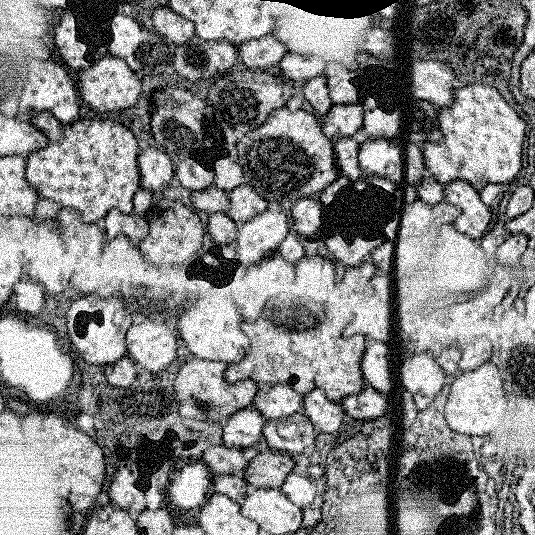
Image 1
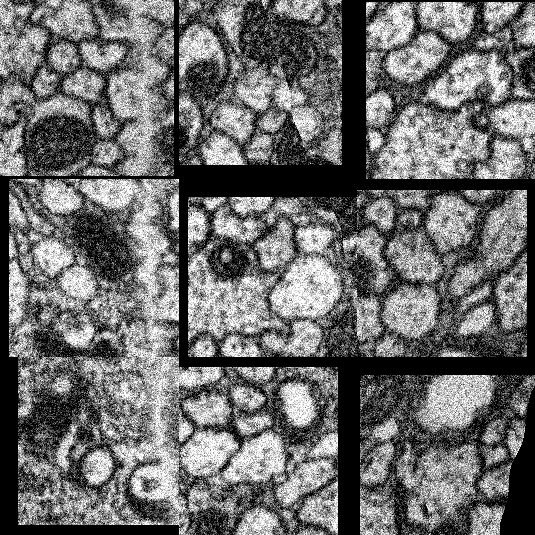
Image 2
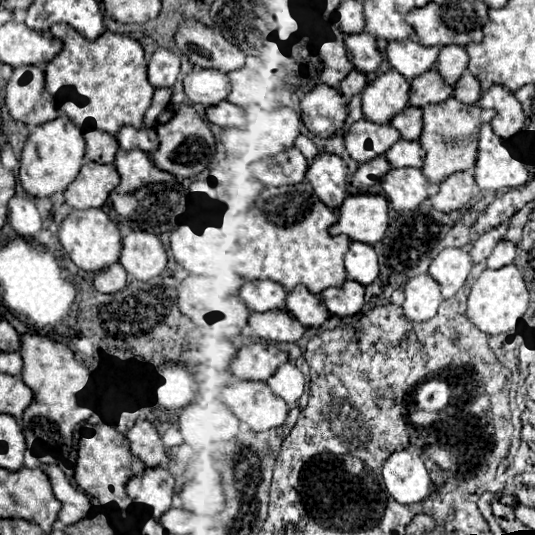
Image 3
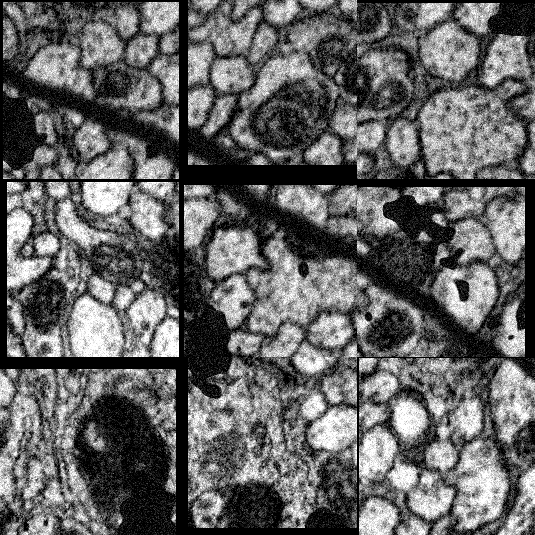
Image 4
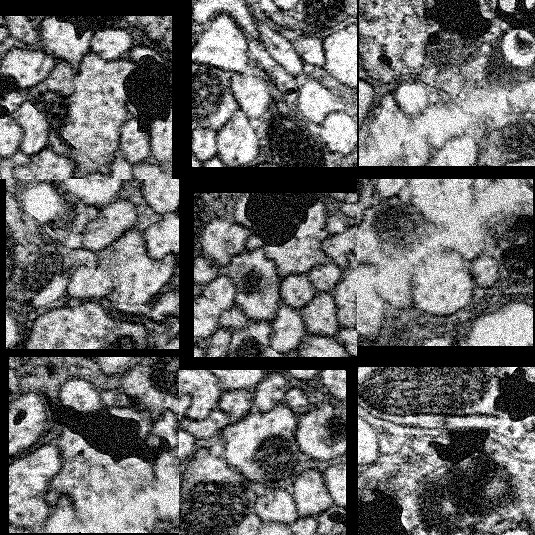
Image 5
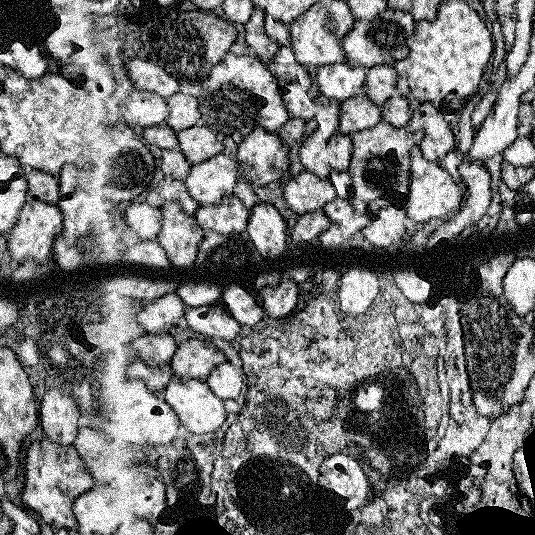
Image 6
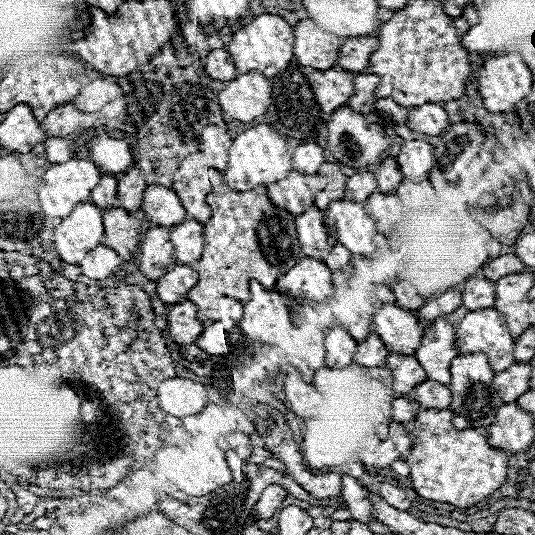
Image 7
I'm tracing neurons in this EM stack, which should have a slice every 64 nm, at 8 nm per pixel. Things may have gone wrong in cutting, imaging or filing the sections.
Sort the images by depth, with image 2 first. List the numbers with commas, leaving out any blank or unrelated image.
2, 5, 6, 3, 7, 1, 4

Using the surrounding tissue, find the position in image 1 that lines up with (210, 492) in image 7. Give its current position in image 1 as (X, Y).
(508, 386)

